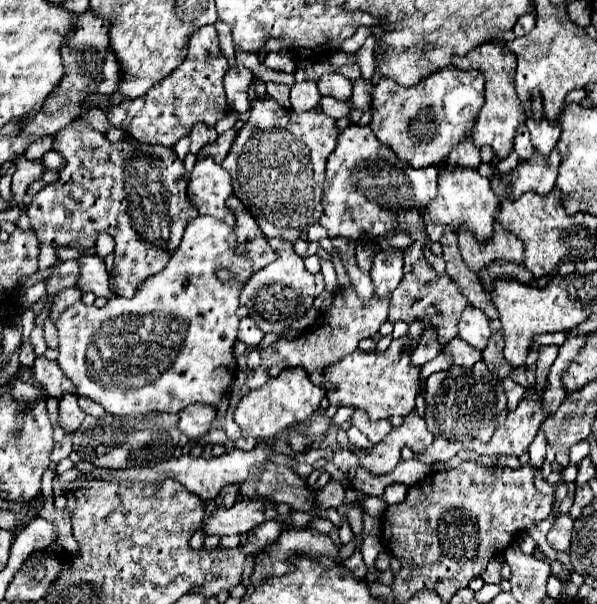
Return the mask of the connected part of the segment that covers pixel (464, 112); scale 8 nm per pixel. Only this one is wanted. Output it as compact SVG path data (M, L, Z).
M448 66L432 76L420 80L410 88L392 84L392 80L380 80L372 92L372 132L378 140L390 146L400 160L414 168L436 166L450 150L470 136L476 112L484 106L484 76L476 68L458 70Z

